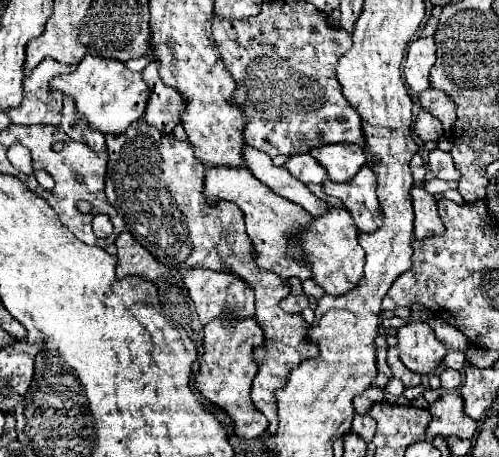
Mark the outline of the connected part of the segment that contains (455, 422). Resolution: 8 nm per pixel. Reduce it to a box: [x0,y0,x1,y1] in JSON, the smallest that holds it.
[428,392,478,440]

